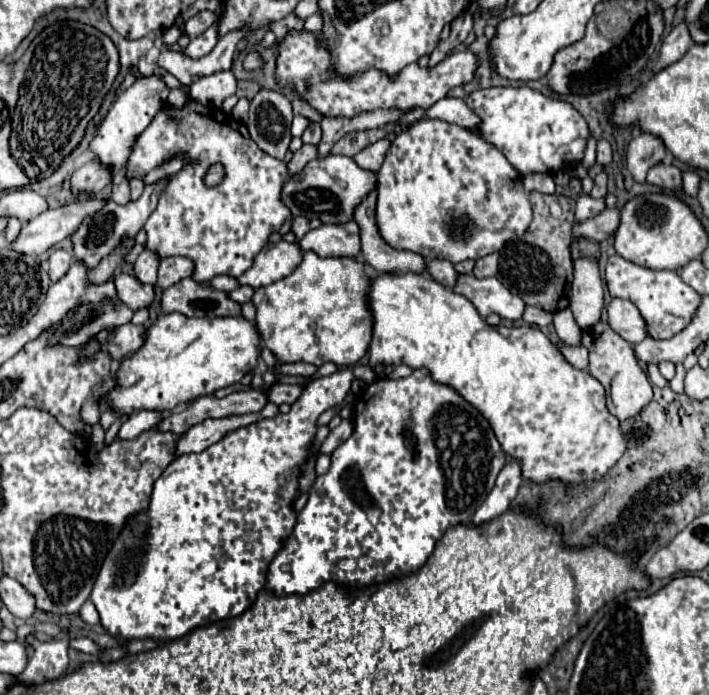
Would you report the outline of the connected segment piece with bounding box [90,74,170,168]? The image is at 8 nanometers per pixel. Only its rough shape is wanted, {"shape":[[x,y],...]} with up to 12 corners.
{"shape":[[162,76],[120,94],[90,150],[116,168],[166,104]]}

